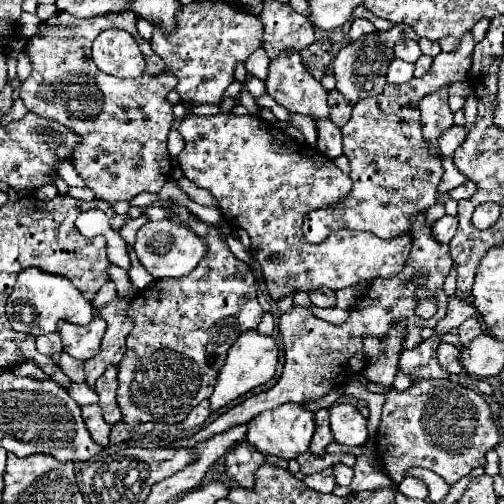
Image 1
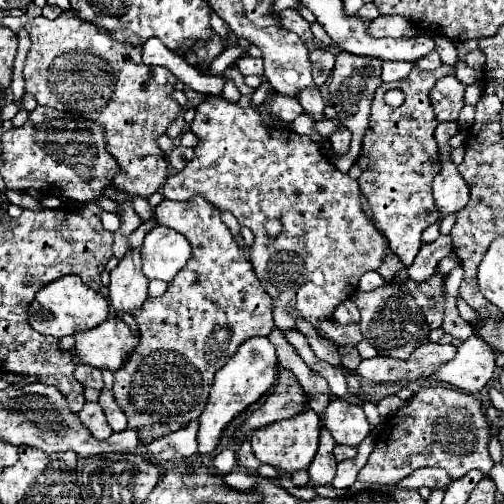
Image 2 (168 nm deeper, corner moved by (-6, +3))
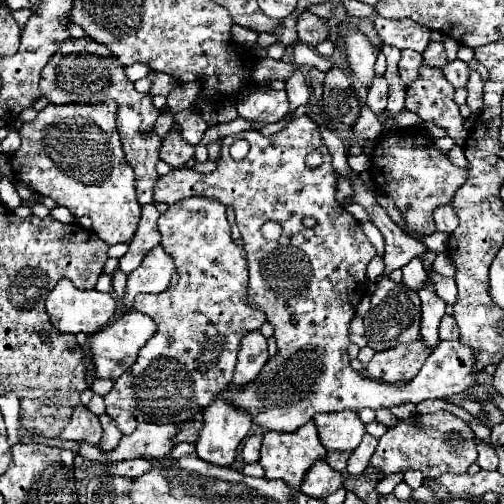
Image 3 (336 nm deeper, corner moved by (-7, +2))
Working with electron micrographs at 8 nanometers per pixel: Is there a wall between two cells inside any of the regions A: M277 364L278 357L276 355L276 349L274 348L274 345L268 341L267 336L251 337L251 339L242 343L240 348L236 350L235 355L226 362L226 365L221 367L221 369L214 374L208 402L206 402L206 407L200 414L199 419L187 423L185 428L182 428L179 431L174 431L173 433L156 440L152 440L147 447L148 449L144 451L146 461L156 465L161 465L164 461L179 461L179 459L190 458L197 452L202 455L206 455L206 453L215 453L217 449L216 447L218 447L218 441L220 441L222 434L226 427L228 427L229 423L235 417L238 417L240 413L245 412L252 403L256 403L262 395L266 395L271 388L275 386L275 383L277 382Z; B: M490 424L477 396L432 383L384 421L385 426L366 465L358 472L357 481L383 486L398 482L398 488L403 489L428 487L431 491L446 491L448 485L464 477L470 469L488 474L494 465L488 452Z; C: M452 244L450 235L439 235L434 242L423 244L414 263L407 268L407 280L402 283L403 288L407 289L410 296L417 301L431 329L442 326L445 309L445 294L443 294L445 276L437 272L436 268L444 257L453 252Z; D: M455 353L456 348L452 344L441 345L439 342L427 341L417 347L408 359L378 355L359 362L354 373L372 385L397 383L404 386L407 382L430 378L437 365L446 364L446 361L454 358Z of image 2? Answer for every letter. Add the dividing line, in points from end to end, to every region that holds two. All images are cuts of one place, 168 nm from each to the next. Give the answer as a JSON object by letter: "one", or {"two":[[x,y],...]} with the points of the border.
{"A":{"two":[[197,420],[196,436],[197,451]]},"B":{"two":[[455,479],[443,468],[425,466],[417,468],[398,482]]},"C":{"two":[[436,271],[432,276],[423,281],[415,281],[408,278]]},"D":"one"}

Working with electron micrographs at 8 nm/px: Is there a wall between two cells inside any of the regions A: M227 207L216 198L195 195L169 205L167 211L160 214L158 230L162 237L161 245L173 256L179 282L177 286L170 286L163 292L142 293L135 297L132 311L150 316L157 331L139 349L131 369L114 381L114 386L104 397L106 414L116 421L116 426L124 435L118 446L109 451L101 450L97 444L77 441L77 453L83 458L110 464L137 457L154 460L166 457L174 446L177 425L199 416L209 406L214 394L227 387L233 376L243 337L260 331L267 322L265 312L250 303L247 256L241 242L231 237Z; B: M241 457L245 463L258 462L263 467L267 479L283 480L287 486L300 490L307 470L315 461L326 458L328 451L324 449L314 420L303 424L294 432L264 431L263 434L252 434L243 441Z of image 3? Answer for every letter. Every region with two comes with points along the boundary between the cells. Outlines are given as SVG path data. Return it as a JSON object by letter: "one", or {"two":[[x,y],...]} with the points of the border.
{"A":{"two":[[176,426],[172,422],[160,424],[142,421],[130,433],[124,435]]},"B":{"two":[[262,434],[260,448],[258,461]]}}

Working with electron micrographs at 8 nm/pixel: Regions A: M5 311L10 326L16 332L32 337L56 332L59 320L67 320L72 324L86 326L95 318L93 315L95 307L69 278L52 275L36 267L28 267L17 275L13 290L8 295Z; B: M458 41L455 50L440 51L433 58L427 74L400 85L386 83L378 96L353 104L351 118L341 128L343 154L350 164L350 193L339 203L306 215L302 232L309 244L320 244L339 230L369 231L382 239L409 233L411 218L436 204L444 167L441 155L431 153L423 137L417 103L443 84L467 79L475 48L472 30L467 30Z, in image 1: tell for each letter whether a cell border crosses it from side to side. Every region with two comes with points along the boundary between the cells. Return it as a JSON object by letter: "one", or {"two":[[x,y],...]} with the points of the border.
{"A":"one","B":"one"}

